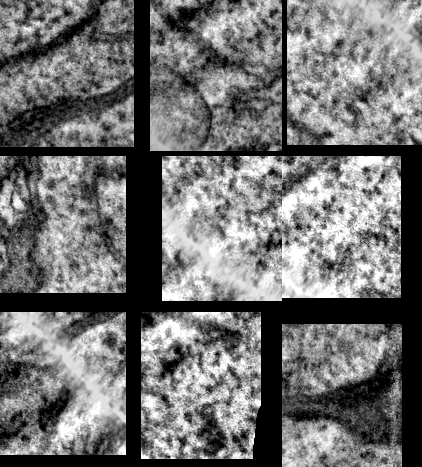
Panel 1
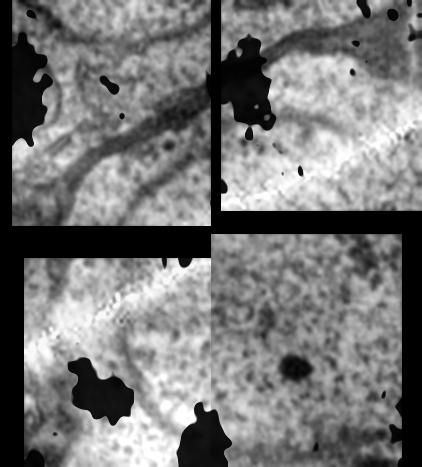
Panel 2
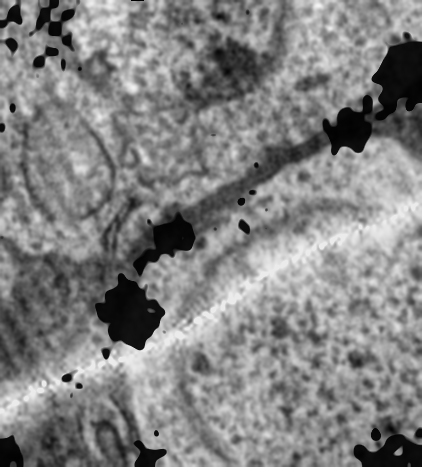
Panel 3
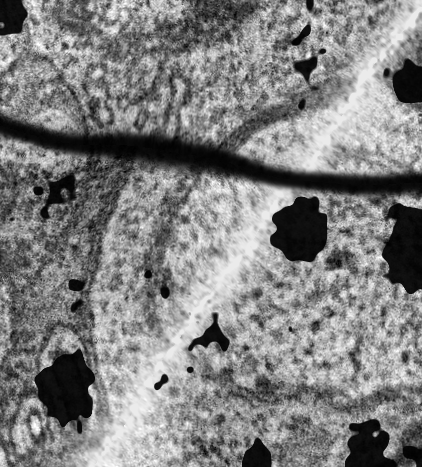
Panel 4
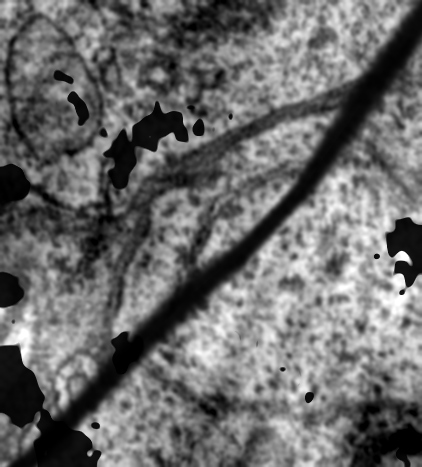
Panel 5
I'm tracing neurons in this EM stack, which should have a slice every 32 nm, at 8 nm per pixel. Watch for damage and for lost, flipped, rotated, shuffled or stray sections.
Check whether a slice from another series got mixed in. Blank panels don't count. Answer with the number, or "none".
none

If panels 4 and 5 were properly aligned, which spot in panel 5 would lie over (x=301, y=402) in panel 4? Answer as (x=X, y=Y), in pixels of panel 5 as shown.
(x=260, y=418)

